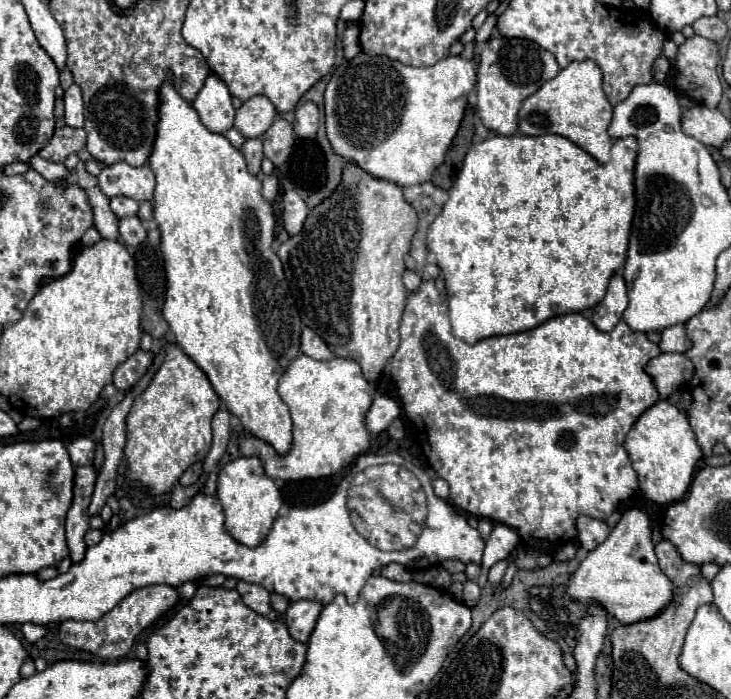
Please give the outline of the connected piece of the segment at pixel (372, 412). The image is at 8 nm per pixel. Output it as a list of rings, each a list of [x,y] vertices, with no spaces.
[[[379,395],[375,397],[371,409],[367,411],[367,429],[377,435],[385,431],[391,425],[391,421],[397,419],[399,415],[401,415],[399,401],[387,395]]]

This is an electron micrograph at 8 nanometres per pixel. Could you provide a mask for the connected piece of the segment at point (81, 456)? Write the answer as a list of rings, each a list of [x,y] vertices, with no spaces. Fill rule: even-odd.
[[[79,437],[67,447],[73,465],[91,465],[95,457],[95,443],[89,437]]]

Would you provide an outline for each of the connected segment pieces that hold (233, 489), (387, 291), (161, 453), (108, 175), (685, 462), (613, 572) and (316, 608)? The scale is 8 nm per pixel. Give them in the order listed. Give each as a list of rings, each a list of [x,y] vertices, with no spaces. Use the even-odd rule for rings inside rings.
[[[239,457],[227,463],[219,471],[217,479],[217,497],[225,511],[225,527],[227,531],[243,545],[257,547],[267,537],[277,513],[281,509],[281,493],[275,487],[273,479],[265,473],[263,461],[259,457]]]
[[[345,163],[341,183],[331,197],[311,209],[301,233],[281,243],[277,249],[289,289],[299,305],[303,325],[327,341],[329,349],[337,357],[357,361],[367,381],[375,381],[379,377],[385,363],[399,347],[399,323],[407,301],[407,291],[401,281],[407,271],[403,259],[409,253],[417,223],[419,215],[405,199],[401,185],[377,179],[367,171],[361,171],[355,163]]]
[[[167,343],[163,365],[153,375],[149,387],[133,401],[127,415],[125,459],[129,463],[129,483],[145,485],[153,493],[167,493],[185,469],[207,457],[213,441],[211,421],[217,407],[221,407],[221,399],[203,369],[179,345]]]
[[[125,161],[109,165],[101,171],[99,187],[107,197],[135,195],[135,201],[153,201],[155,175],[149,165],[131,167]]]
[[[659,399],[637,419],[625,439],[625,447],[631,455],[633,469],[639,475],[643,495],[659,505],[671,505],[685,497],[689,483],[693,481],[697,461],[703,457],[701,445],[697,443],[687,417],[673,403],[669,403],[669,399]]]
[[[627,509],[619,523],[613,527],[611,535],[597,549],[593,549],[571,573],[565,587],[567,597],[583,605],[597,603],[623,625],[653,617],[663,607],[667,607],[673,597],[673,583],[657,565],[649,525],[651,519],[647,509]]]
[[[295,601],[287,607],[283,619],[285,619],[289,635],[295,641],[307,643],[313,627],[315,627],[315,621],[321,613],[321,607],[323,605],[317,601]]]

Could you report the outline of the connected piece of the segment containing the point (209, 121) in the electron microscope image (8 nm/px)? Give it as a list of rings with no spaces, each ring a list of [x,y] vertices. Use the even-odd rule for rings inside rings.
[[[217,75],[207,77],[203,89],[193,101],[193,107],[209,131],[223,135],[233,127],[235,109],[231,105],[231,95],[227,85]]]

